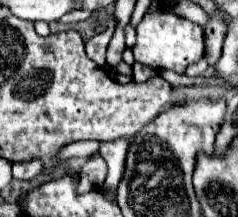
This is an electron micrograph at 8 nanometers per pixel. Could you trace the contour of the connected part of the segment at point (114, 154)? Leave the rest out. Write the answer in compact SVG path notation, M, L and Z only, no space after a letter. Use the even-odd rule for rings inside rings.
M120 138L120 140L114 140L114 142L102 142L102 146L100 146L100 154L108 164L108 176L102 184L102 188L106 188L112 194L116 194L118 182L122 178L124 158L126 158L126 150L128 150L130 142L132 142L132 138L128 138L128 140Z

